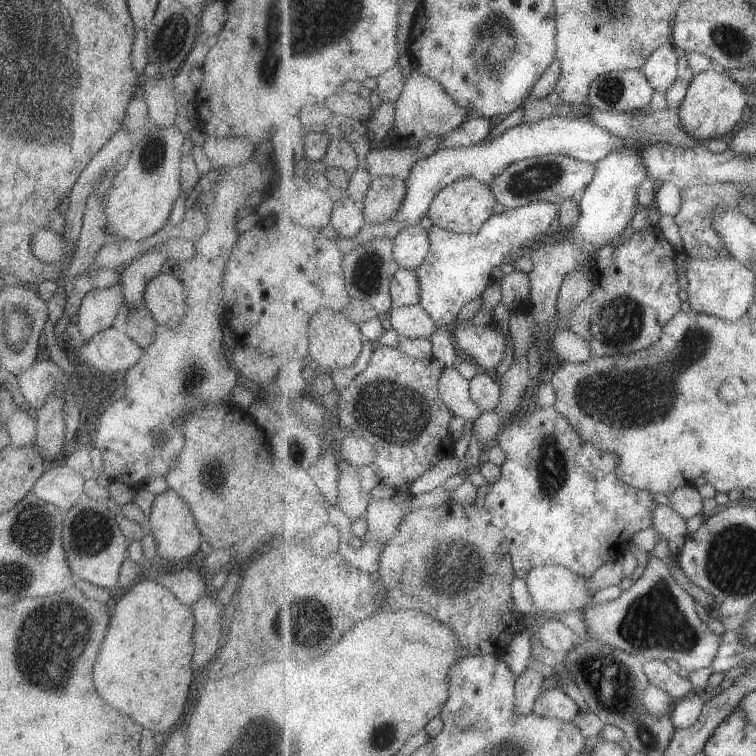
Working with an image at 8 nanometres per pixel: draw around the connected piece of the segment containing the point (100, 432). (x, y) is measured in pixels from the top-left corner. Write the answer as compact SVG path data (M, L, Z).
M256 159L235 168L223 168L223 174L213 184L213 202L207 206L206 224L201 232L193 231L189 238L195 248L193 258L167 265L166 270L174 274L183 288L187 312L175 328L157 325L155 340L142 348L141 358L125 371L124 396L110 402L96 421L91 446L101 453L102 472L110 483L121 482L136 490L147 478L165 477L173 468L175 454L184 446L179 428L183 413L199 408L203 402L229 402L231 389L237 384L237 371L224 350L219 324L227 289L222 279L238 237L235 210L257 199L259 194L253 194L253 190L267 190L269 184L267 165L257 164Z

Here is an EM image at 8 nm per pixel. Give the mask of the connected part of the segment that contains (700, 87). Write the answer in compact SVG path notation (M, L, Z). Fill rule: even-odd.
M707 70L696 74L687 89L685 100L678 109L683 130L693 138L715 138L729 134L743 123L751 106L751 93L741 83L735 82L725 74L725 70Z

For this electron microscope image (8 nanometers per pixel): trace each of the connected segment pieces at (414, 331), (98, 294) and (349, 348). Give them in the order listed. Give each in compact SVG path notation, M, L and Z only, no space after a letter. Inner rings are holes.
M420 302L416 305L392 308L387 316L392 328L398 334L409 338L431 339L440 327Z
M113 284L109 288L91 288L80 299L77 310L77 330L82 342L102 330L111 328L119 308L123 305L123 288Z
M333 309L317 310L309 322L310 355L314 366L321 371L344 368L355 364L365 340L361 327L341 313Z

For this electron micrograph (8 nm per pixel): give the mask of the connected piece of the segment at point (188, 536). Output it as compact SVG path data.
M168 487L164 492L154 495L146 525L149 526L151 536L157 544L159 564L167 564L173 560L181 561L182 558L187 558L199 550L202 538L193 520L193 514L189 506Z

